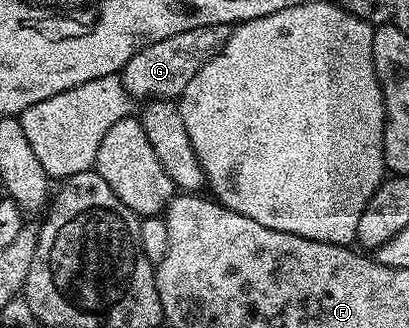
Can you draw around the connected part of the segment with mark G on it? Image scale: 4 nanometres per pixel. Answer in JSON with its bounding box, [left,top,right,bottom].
[121,24,232,101]

